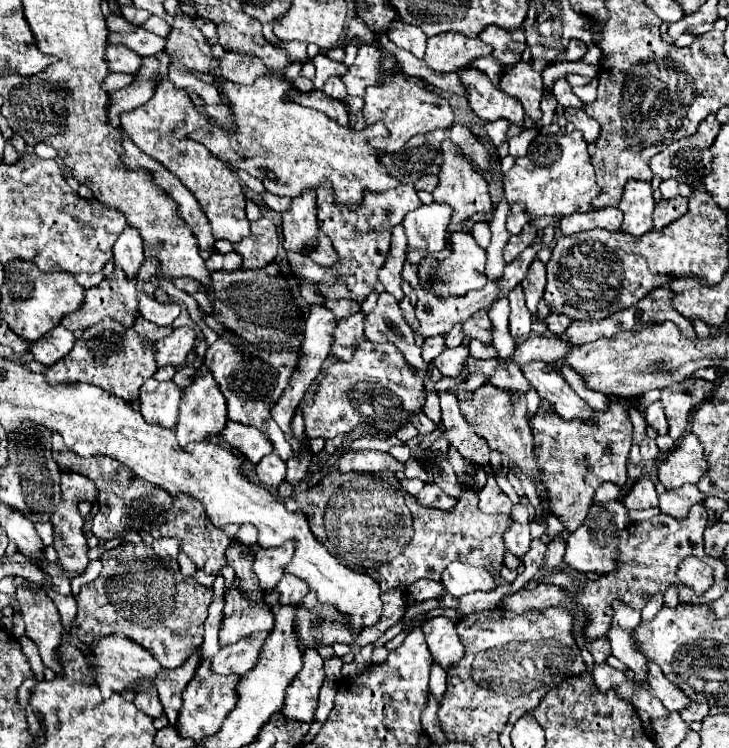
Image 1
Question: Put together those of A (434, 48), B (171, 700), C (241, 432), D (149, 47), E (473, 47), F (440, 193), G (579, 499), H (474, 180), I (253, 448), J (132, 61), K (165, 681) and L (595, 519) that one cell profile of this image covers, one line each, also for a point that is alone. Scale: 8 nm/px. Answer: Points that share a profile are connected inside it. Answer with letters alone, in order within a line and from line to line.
A E
B K
C I
D
F H
G
J
L

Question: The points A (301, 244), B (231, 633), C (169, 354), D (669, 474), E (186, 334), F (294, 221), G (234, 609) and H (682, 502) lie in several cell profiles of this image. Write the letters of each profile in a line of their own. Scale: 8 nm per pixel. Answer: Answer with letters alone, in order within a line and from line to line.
A F
B G
C E
D
H

